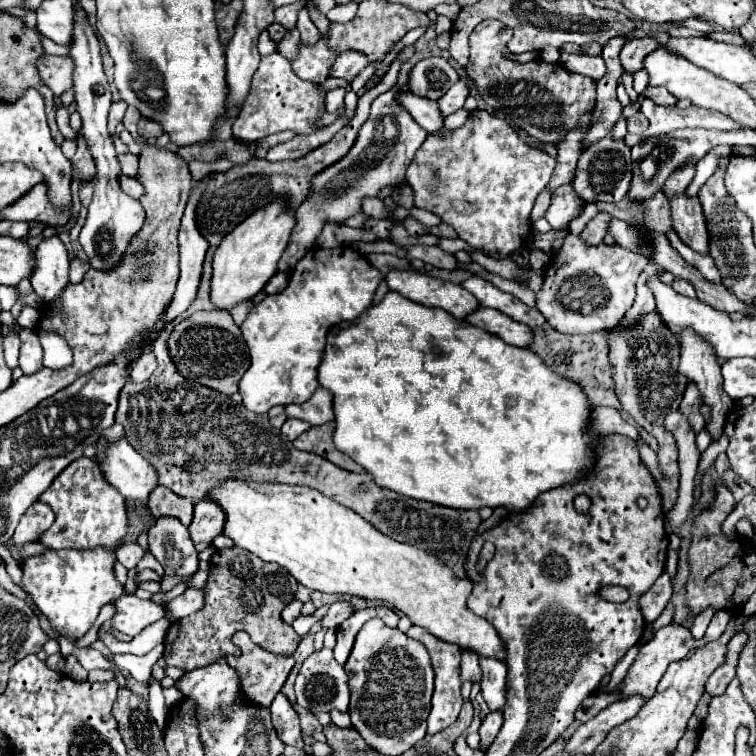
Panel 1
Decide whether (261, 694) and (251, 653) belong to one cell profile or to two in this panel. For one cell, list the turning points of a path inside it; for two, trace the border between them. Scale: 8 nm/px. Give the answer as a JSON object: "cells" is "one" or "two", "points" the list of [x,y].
{"cells":"one","points":[[263,672]]}

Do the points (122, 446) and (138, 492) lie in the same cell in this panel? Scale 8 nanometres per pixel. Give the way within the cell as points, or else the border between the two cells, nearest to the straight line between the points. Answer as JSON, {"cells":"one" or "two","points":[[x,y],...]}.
{"cells":"one","points":[[143,478]]}

